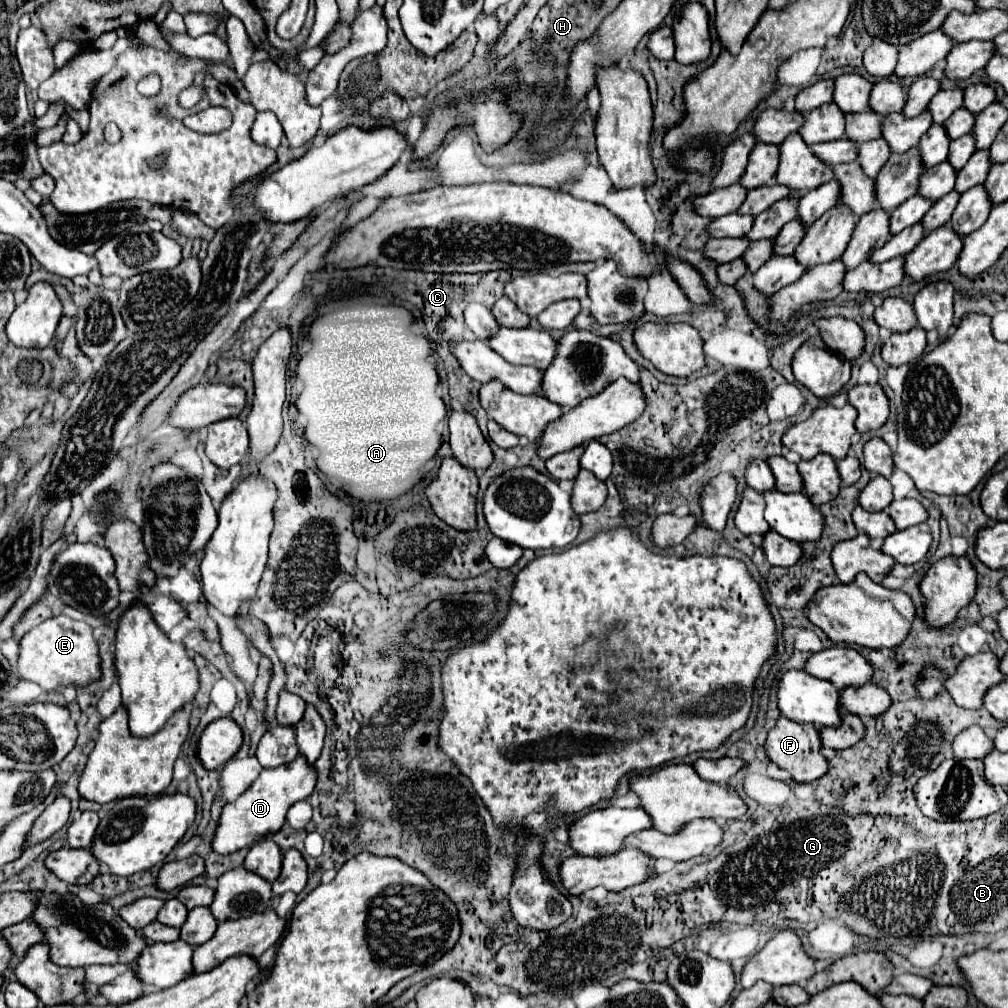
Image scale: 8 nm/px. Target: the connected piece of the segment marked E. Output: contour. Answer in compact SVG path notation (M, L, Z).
M67 615L51 617L33 631L25 633L19 643L17 665L23 679L39 683L45 691L59 691L67 685L87 687L101 679L101 657L91 625L85 621L75 621Z

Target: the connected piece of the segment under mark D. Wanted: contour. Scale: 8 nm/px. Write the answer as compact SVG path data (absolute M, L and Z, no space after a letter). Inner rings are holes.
M297 755L293 763L281 765L277 769L263 769L253 785L233 803L227 803L221 813L221 821L213 839L213 849L221 855L235 853L247 845L257 843L259 839L277 833L285 823L287 809L305 797L309 797L317 783L315 765L307 763L303 755Z

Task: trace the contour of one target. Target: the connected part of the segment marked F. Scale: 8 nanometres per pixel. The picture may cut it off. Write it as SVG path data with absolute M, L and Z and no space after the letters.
M779 717L777 725L773 729L769 729L769 733L767 733L765 749L767 749L769 759L773 763L777 763L781 769L789 771L793 781L799 781L799 783L815 781L815 779L823 777L829 769L827 759L821 755L821 737L819 737L819 729L815 725L803 725L803 723L795 723L785 717Z

